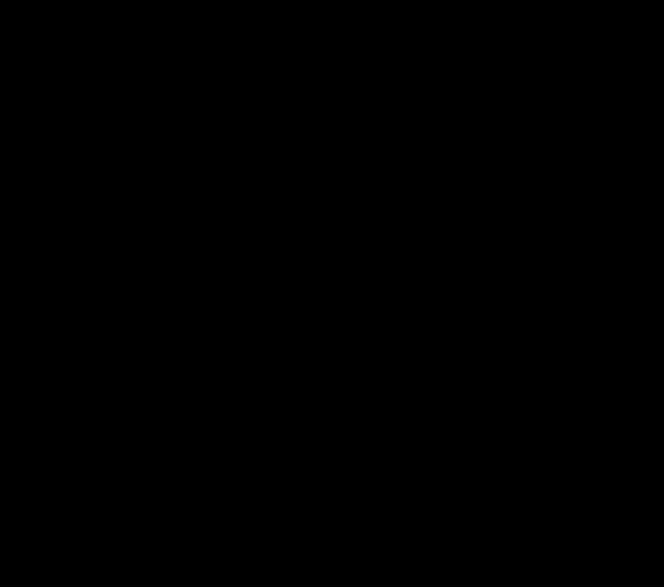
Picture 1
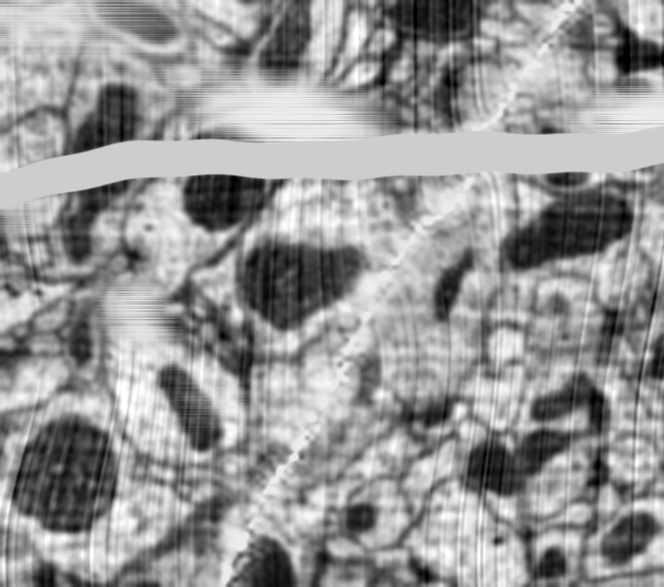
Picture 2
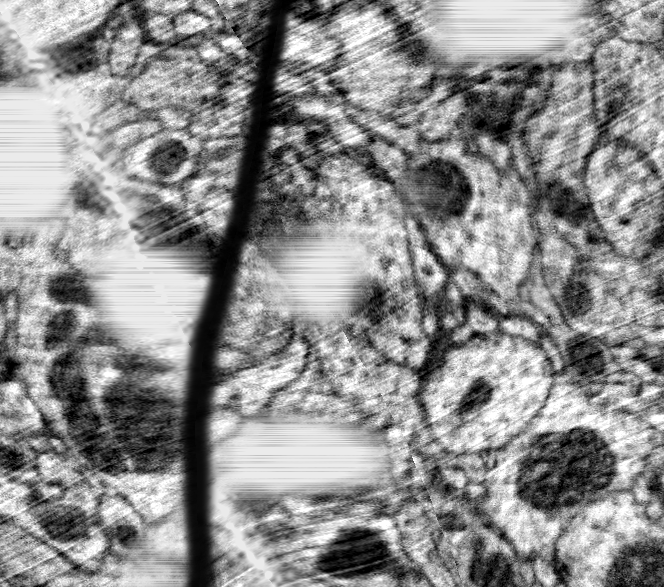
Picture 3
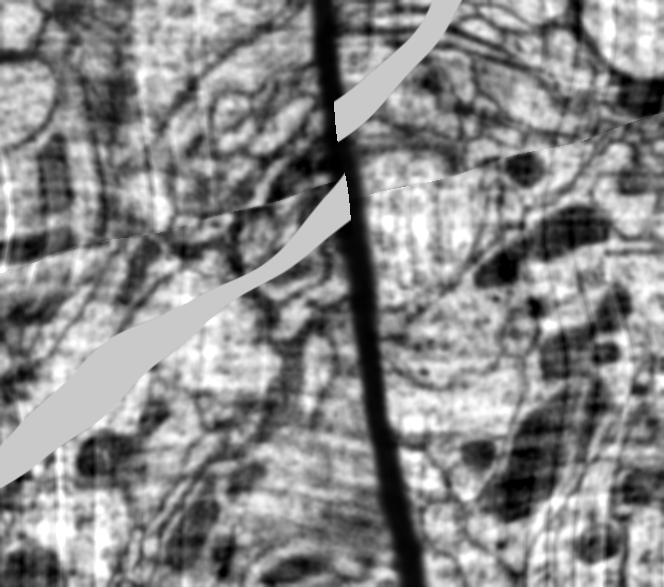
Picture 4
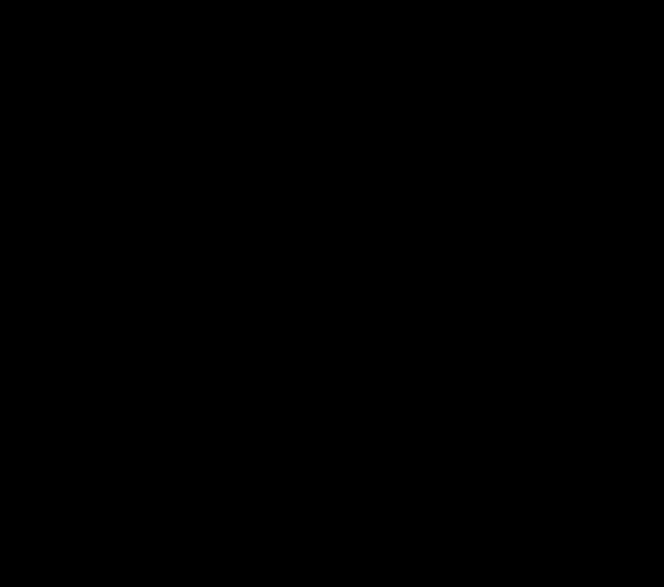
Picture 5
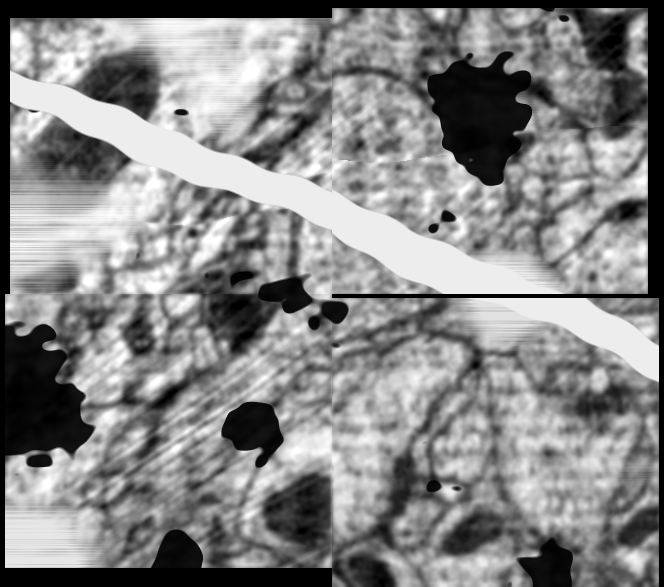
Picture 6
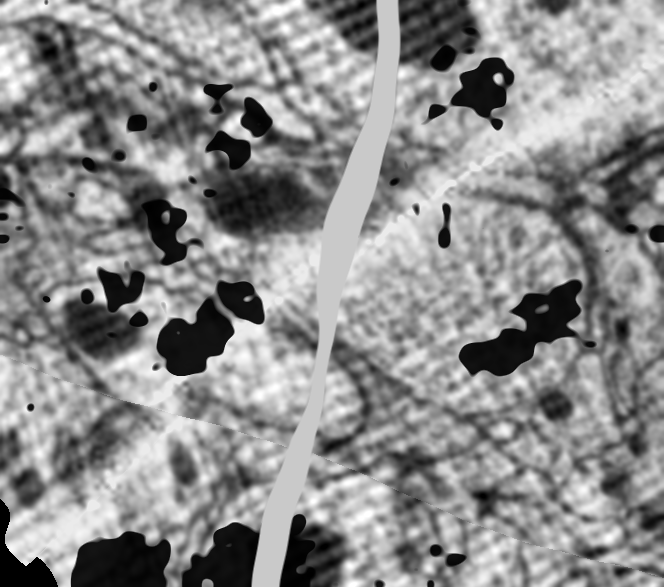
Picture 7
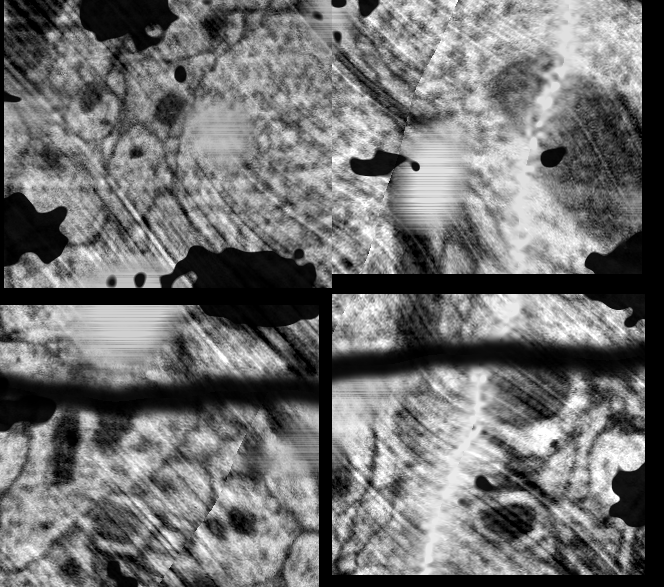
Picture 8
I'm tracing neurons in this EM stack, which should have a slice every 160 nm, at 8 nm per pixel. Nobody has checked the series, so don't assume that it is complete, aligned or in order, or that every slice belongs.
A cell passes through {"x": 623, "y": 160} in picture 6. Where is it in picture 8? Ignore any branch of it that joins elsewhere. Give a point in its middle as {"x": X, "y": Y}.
{"x": 92, "y": 113}

